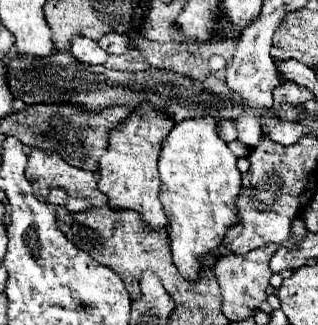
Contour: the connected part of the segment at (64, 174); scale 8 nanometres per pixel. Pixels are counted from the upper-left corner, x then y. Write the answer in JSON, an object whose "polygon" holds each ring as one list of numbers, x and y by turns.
{"polygon":[[32,148,28,154,25,176,30,181,34,194,48,194,52,188,66,188,66,210,68,212,84,212,88,208,108,208,108,196,98,190,98,172,86,172,64,162,56,152,48,152,42,148]]}

